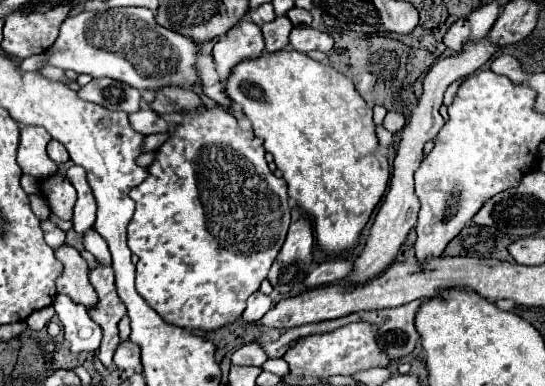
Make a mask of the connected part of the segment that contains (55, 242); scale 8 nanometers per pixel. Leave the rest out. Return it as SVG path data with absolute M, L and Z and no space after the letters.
M43 222L41 228L43 228L43 232L45 232L45 242L47 242L53 250L55 250L57 246L65 244L65 232L59 230L53 222Z

